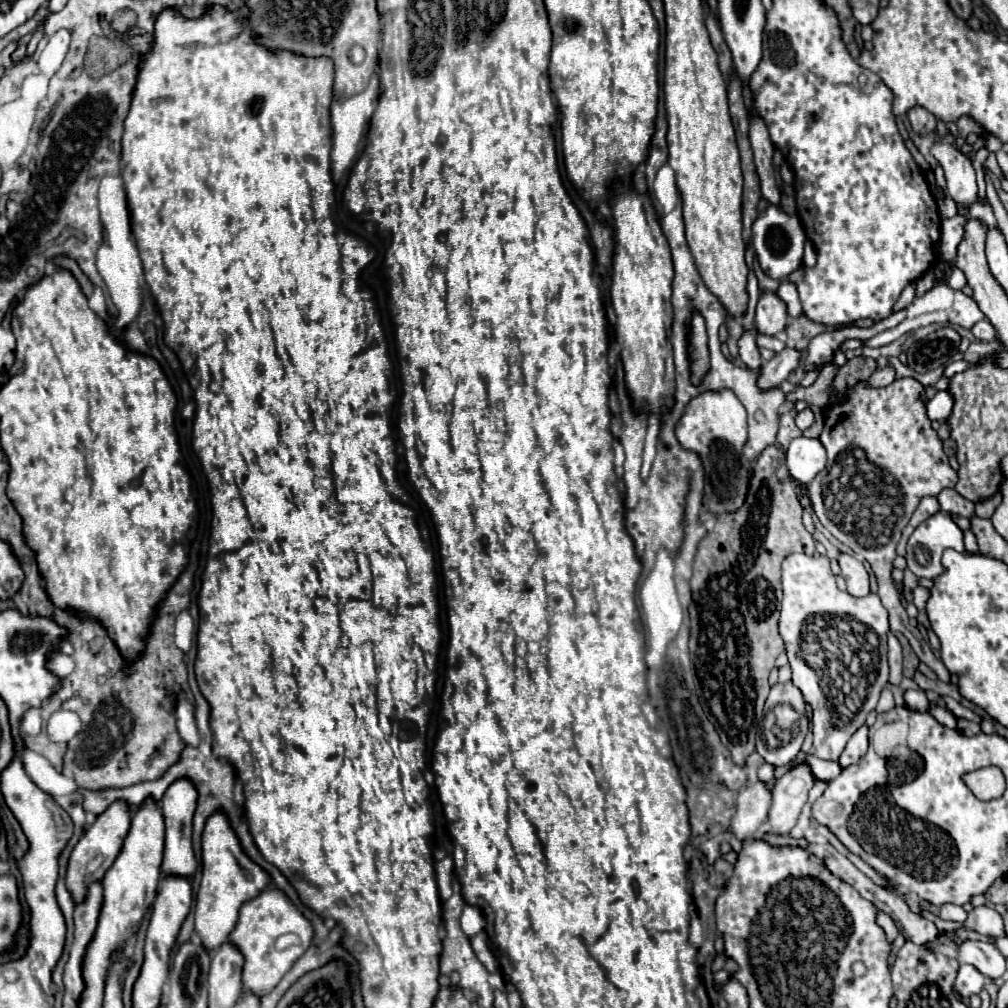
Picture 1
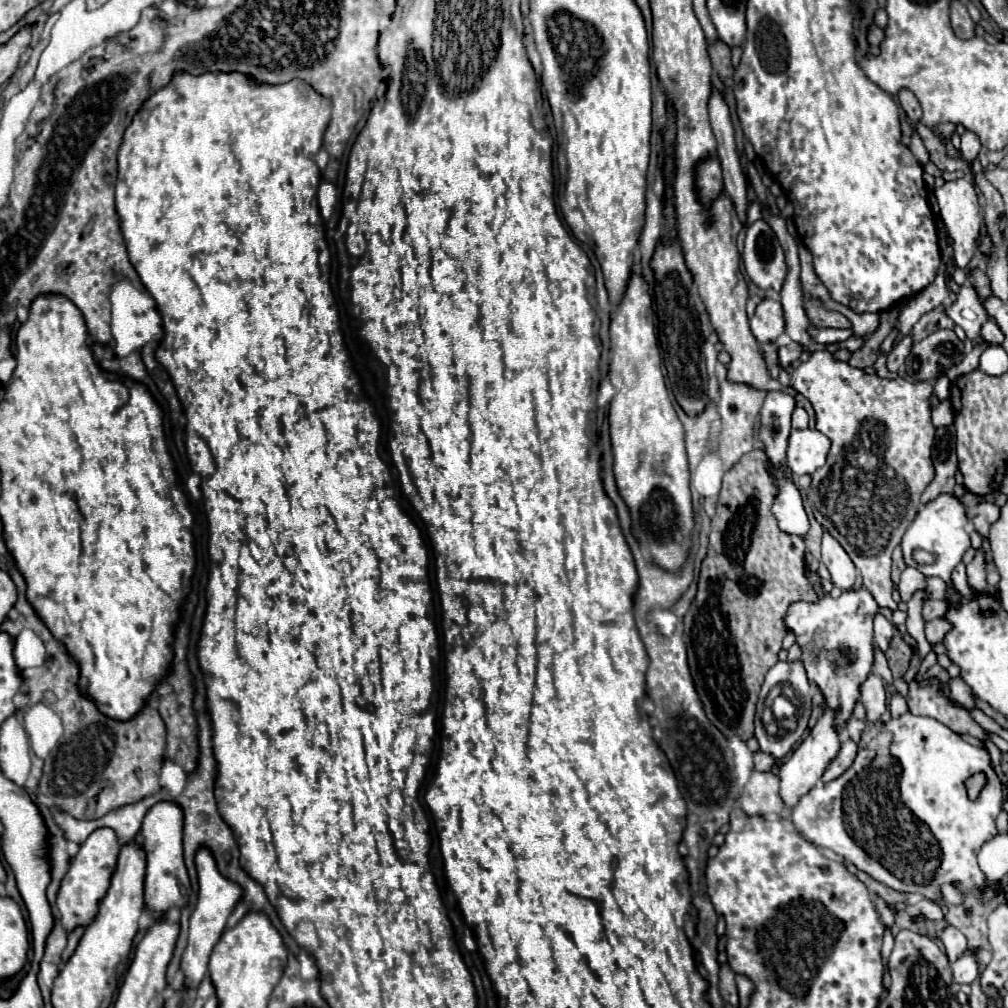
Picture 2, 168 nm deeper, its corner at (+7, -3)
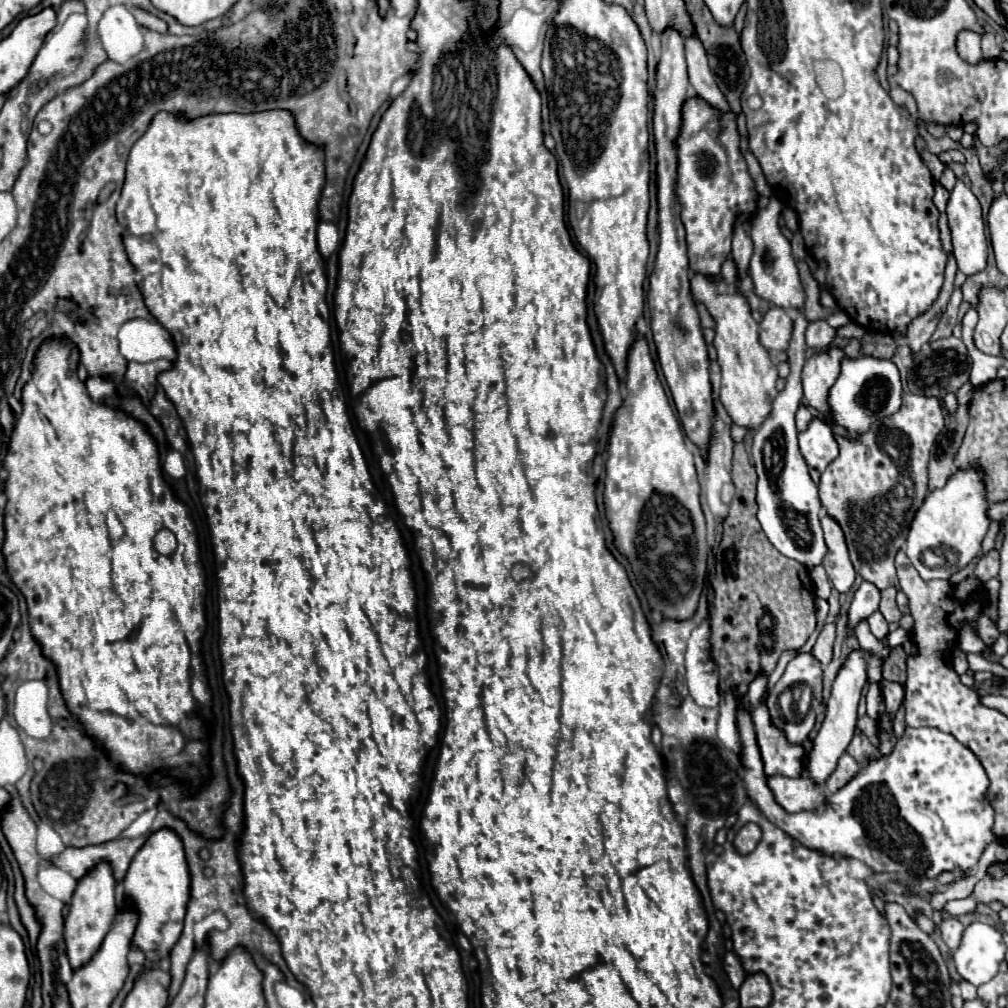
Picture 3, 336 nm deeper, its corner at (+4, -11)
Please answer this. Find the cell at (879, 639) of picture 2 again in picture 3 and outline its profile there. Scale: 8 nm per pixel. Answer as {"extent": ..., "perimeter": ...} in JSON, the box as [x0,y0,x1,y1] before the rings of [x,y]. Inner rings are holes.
{"extent":[868,612,888,640],"perimeter":[[[874,612],[874,614],[868,618],[868,624],[870,624],[872,634],[874,634],[878,640],[884,640],[884,638],[888,636],[888,622],[882,618],[880,612]]]}

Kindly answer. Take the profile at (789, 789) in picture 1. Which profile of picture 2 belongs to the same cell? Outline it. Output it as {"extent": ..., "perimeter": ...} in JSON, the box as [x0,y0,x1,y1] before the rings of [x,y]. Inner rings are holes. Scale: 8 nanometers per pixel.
{"extent":[779,706,841,808],"perimeter":[[[825,706],[823,716],[815,724],[815,728],[809,730],[809,736],[793,750],[789,760],[785,760],[779,768],[781,798],[789,808],[793,808],[799,802],[799,798],[803,794],[807,794],[819,782],[819,778],[823,776],[823,772],[831,764],[831,760],[839,754],[839,746],[841,746],[841,742],[839,742],[839,732],[837,732],[837,722],[835,722],[835,710]]]}

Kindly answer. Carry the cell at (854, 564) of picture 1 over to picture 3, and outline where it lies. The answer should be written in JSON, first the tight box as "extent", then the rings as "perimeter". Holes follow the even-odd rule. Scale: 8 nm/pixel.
{"extent":[822,512,856,592],"perimeter":[[[822,512],[822,530],[824,530],[824,540],[828,546],[828,552],[822,560],[822,566],[828,574],[828,578],[832,580],[834,588],[838,592],[848,592],[854,584],[856,578],[856,570],[848,558],[848,548],[844,542],[844,534],[838,526],[838,522],[834,522],[828,514]]]}

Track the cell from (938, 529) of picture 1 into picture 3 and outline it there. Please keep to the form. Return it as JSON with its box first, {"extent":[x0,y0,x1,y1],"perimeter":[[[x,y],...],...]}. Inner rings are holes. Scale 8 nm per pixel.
{"extent":[904,470,990,580],"perimeter":[[[956,470],[944,488],[926,496],[910,524],[904,548],[922,580],[948,580],[956,570],[962,570],[976,554],[980,554],[980,544],[990,524],[986,508],[988,500],[978,470]]]}

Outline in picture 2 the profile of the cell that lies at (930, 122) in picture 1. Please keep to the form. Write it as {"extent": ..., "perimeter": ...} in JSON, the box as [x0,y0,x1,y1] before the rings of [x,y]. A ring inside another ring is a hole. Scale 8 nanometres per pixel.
{"extent":[897,88,921,122],"perimeter":[[[903,88],[903,90],[897,92],[897,98],[899,98],[899,104],[901,104],[901,108],[905,110],[905,114],[907,114],[911,120],[919,122],[919,120],[921,120],[921,106],[919,106],[915,94],[913,94],[911,90]]]}

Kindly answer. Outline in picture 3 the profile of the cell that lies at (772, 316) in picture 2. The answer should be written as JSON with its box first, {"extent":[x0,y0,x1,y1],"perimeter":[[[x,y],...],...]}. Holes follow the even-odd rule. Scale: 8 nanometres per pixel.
{"extent":[760,306,792,352],"perimeter":[[[772,306],[760,322],[760,342],[766,350],[782,352],[792,336],[792,318],[784,308]]]}

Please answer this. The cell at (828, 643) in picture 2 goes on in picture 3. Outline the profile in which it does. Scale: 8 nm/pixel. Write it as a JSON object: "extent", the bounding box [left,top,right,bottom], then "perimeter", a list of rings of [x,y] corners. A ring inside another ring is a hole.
{"extent":[848,582,880,628],"perimeter":[[[862,582],[848,610],[848,628],[856,628],[862,620],[868,620],[878,610],[878,602],[880,590],[870,582]]]}

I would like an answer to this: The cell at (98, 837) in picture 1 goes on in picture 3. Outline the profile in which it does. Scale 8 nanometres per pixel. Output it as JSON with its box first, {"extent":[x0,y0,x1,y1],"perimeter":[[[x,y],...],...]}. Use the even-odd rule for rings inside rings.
{"extent":[64,860,118,968],"perimeter":[[[106,860],[98,862],[94,868],[90,868],[84,874],[84,878],[78,880],[78,886],[72,894],[72,900],[68,904],[68,914],[64,920],[66,954],[68,954],[72,968],[80,968],[82,964],[86,964],[92,958],[92,954],[100,948],[104,936],[108,934],[108,930],[114,922],[114,914],[118,910],[114,888],[116,888],[116,878],[114,878],[110,862],[106,862]]]}

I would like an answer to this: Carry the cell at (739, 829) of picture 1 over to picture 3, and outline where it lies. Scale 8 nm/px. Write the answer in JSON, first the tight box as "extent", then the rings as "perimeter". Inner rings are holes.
{"extent":[768,778,824,814],"perimeter":[[[768,778],[768,788],[772,790],[776,802],[790,814],[802,810],[814,810],[824,804],[824,794],[820,786],[814,786],[810,778]]]}

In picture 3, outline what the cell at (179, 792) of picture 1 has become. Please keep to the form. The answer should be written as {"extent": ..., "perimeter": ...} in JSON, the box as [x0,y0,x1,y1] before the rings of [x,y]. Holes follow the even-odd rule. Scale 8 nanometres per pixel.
{"extent":[124,828,190,964],"perimeter":[[[160,828],[148,836],[128,868],[124,878],[124,894],[140,914],[132,944],[136,944],[146,954],[148,962],[156,964],[172,950],[180,938],[186,906],[190,900],[188,862],[184,856],[182,838],[172,828]]]}

